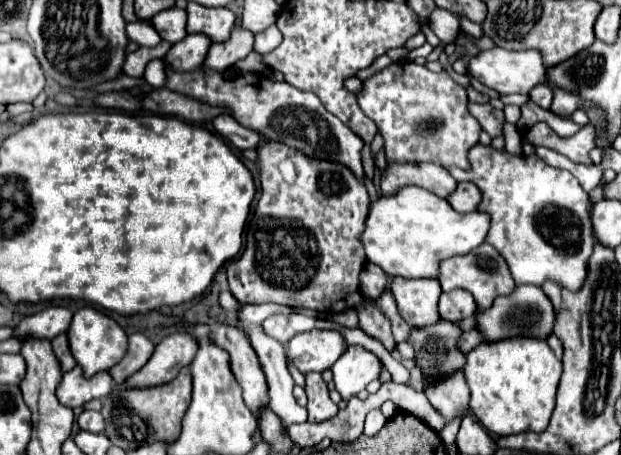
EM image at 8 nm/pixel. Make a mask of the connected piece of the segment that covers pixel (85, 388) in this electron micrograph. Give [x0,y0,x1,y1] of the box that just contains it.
[56,367,114,409]

